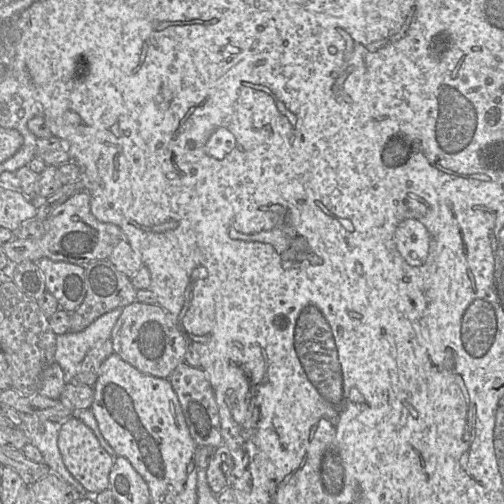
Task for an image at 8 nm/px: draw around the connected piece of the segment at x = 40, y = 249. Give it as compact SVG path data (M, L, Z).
M87 191L75 194L57 207L45 220L45 233L40 239L13 238L1 244L9 261L19 264L23 261L37 262L41 258L48 258L53 261L86 266L94 261L108 259L115 245L124 239L124 234L117 225L98 221L91 213L90 201Z

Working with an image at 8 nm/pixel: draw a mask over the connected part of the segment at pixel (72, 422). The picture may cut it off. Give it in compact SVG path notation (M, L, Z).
M70 417L59 425L58 447L66 468L88 492L99 493L109 488L114 458L101 446L93 431L83 421Z

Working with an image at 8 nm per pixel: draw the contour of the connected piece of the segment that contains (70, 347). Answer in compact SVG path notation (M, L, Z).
M123 308L103 314L82 331L57 335L54 362L61 366L66 383L74 381L78 368L90 349L111 339L112 330Z

